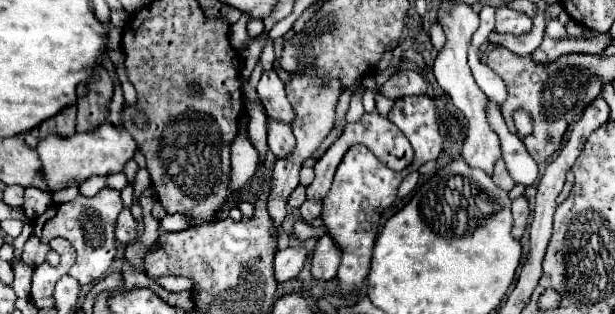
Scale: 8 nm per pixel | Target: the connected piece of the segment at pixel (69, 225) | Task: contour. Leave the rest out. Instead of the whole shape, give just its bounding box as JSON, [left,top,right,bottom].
[33,186,123,286]

